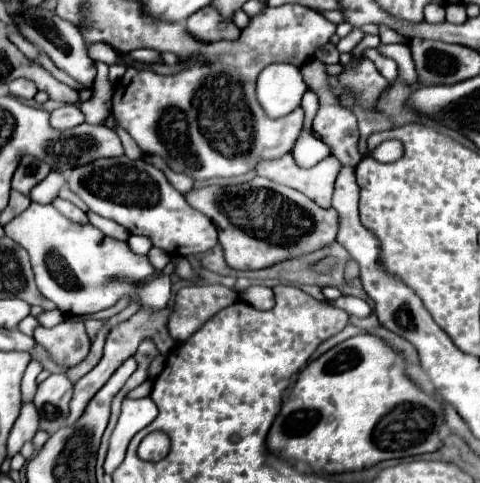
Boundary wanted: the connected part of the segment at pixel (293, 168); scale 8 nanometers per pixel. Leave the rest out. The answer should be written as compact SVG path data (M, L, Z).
M287 153L279 159L259 161L255 167L257 175L301 191L305 197L309 197L323 209L331 207L333 185L335 185L339 169L341 169L341 163L333 155L325 157L323 161L319 161L317 165L309 169L303 169L293 159L293 153Z

